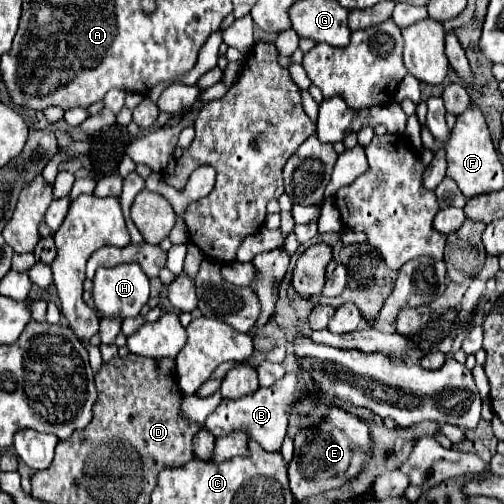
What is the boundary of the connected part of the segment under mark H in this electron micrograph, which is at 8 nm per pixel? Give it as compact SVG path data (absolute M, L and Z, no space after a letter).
M137 263L99 267L93 277L93 301L101 315L137 317L149 299L149 279Z

